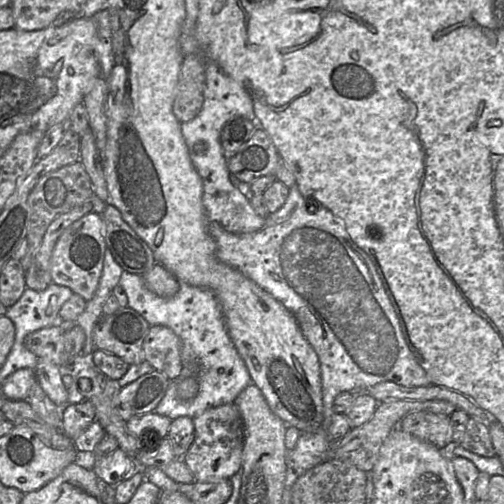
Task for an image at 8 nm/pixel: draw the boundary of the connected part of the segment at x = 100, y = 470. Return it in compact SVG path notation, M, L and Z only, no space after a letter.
M121 449L105 458L96 458L93 470L98 478L107 484L116 486L122 481L132 478L136 473L143 473L145 467L135 458L129 456Z

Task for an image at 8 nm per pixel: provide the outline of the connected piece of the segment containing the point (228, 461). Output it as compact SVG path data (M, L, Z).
M234 403L205 410L193 420L194 439L182 458L196 482L213 482L230 479L241 468L244 446L244 423Z

